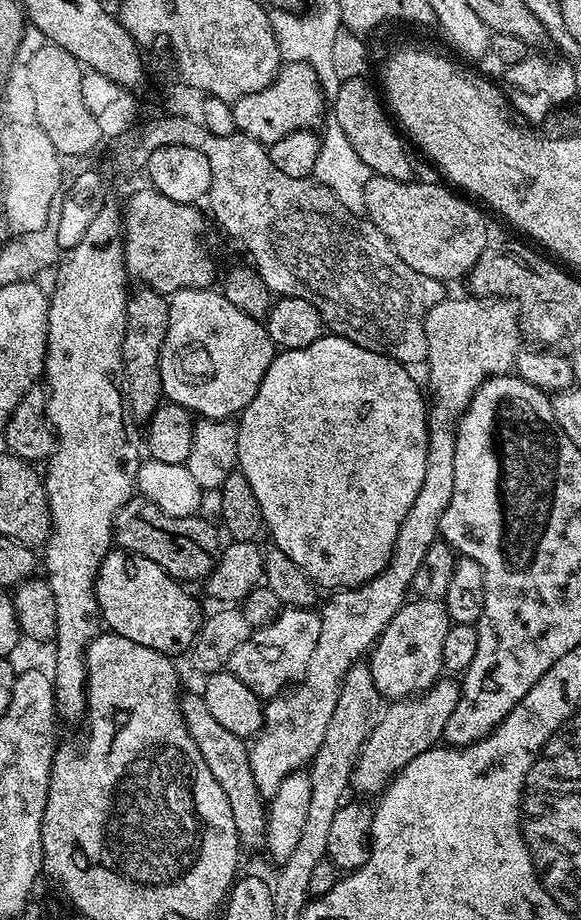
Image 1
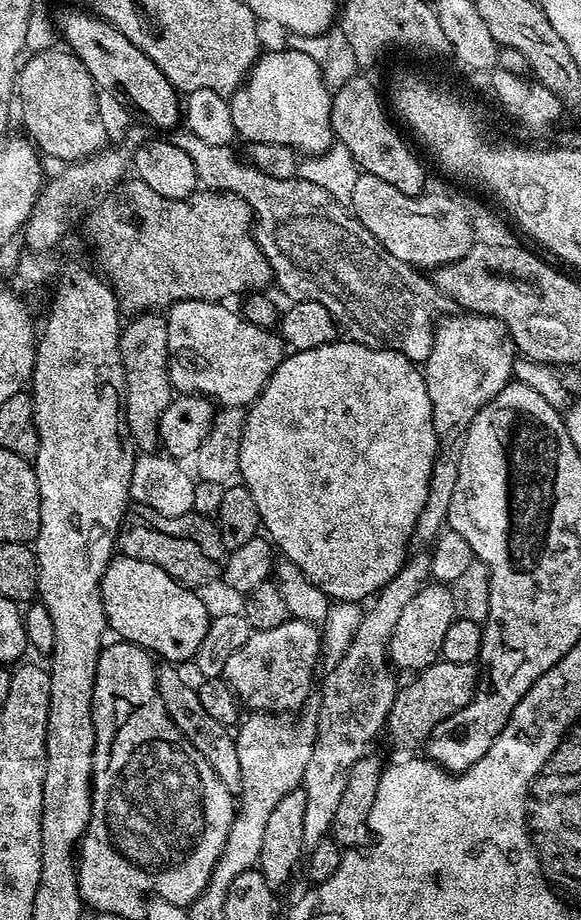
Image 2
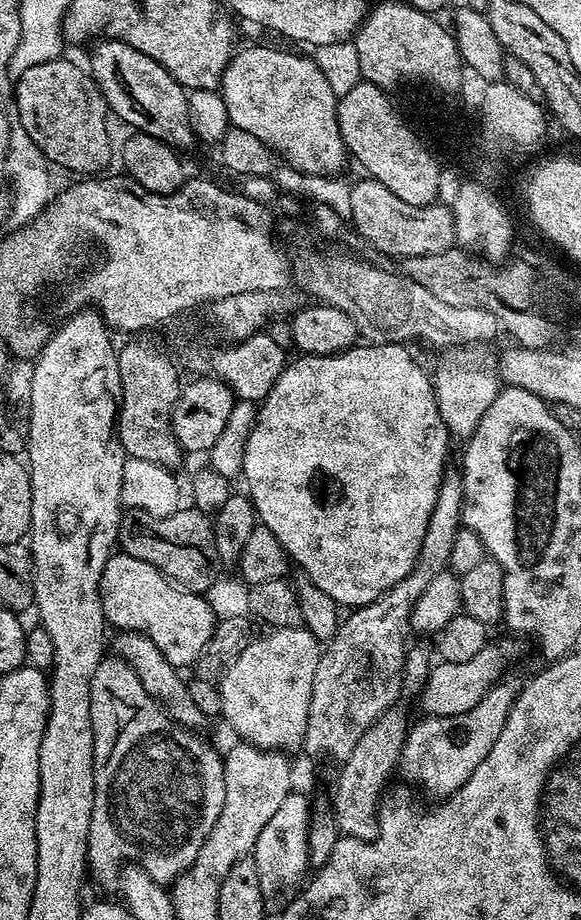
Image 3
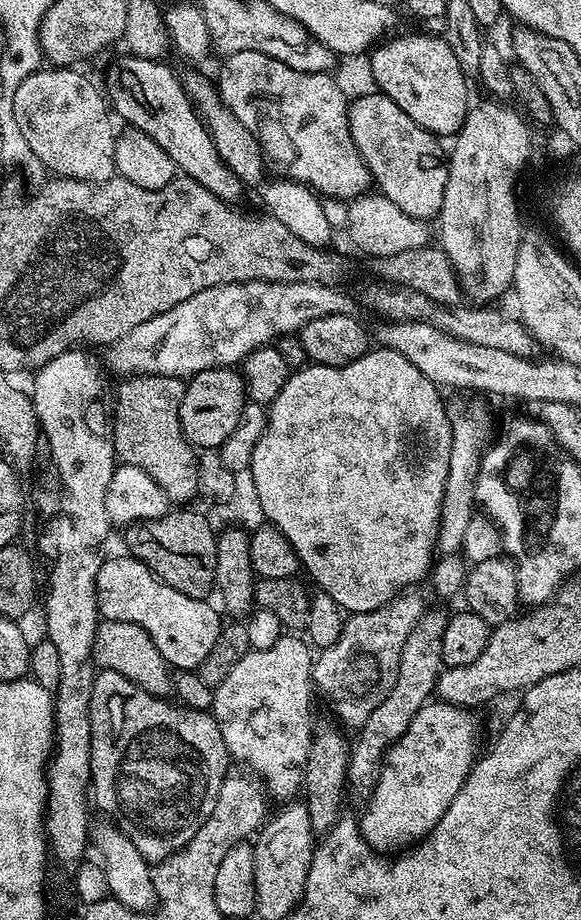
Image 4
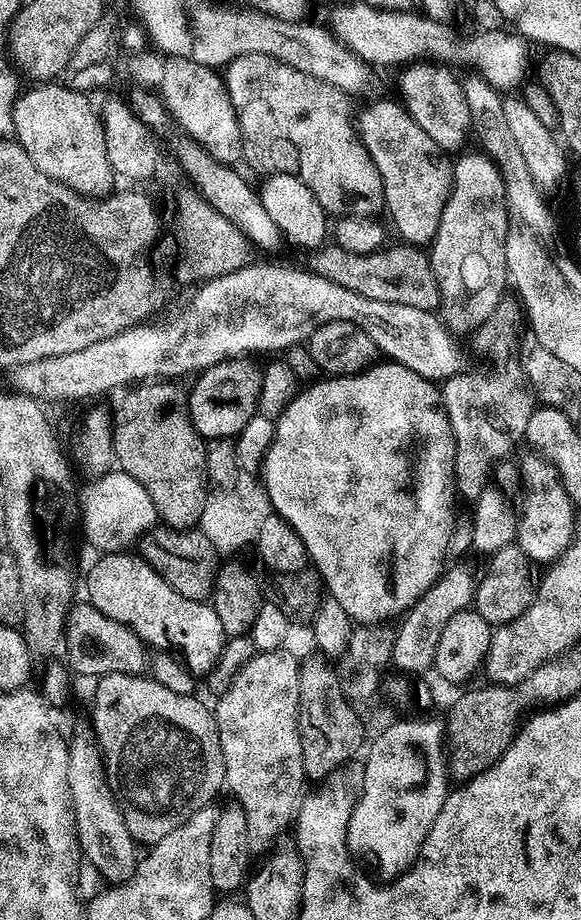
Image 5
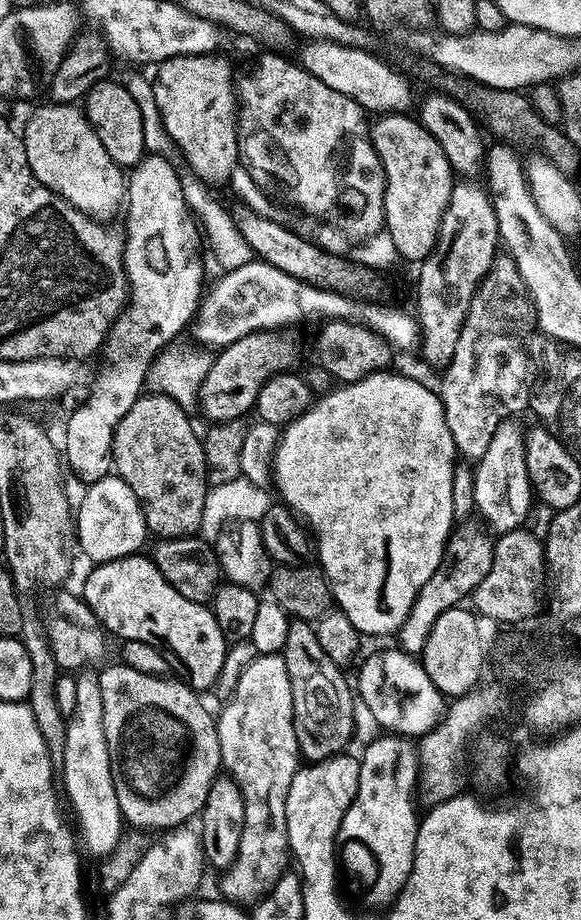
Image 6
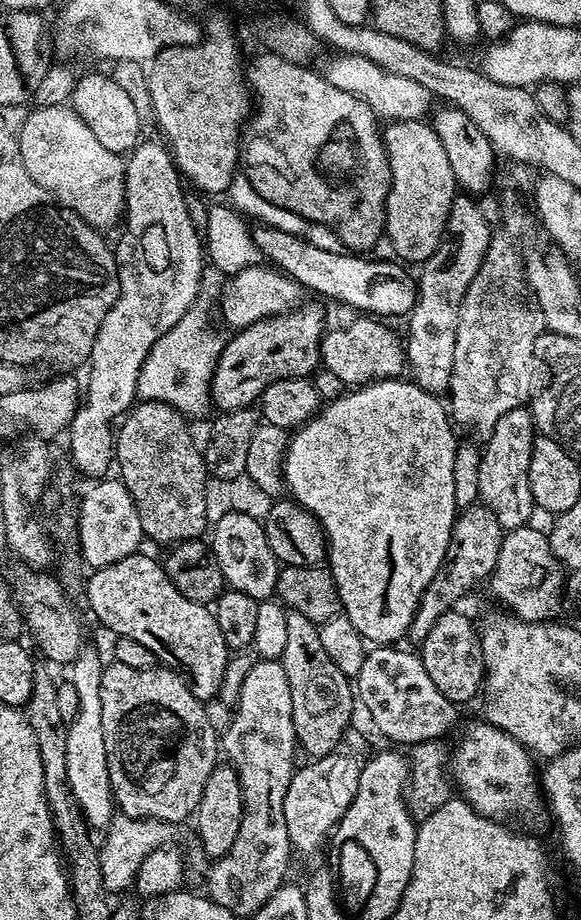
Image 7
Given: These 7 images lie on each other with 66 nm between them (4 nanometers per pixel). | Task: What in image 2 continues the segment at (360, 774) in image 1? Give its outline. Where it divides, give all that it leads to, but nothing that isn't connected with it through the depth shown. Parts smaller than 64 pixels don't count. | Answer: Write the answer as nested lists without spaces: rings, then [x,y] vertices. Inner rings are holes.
[[[440,658],[411,679],[397,691],[394,706],[390,706],[386,736],[400,744],[423,745],[438,722],[446,722],[450,714],[458,714],[462,706],[470,703],[478,687],[478,668],[476,664],[446,662]]]

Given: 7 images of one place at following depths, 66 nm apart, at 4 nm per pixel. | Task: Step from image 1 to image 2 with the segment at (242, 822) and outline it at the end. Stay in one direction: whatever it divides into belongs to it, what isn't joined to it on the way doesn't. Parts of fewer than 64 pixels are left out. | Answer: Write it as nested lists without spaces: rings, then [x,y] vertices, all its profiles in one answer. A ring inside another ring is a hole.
[[[164,664],[157,669],[156,689],[162,698],[166,712],[171,721],[179,728],[179,732],[194,746],[196,750],[208,762],[211,769],[218,774],[218,778],[230,789],[237,789],[240,784],[241,771],[238,763],[238,752],[235,735],[231,729],[216,718],[211,717],[202,707],[201,699],[198,698],[196,688],[189,685],[185,678],[174,668],[173,665]]]

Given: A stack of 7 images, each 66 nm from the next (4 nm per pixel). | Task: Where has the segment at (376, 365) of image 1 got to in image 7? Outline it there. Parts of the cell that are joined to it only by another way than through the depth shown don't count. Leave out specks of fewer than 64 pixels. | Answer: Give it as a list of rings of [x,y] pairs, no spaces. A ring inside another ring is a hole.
[[[404,378],[378,380],[375,384],[365,384],[355,390],[345,391],[344,395],[337,400],[325,403],[307,424],[302,424],[295,429],[284,449],[284,482],[287,491],[291,499],[318,521],[324,532],[326,564],[336,583],[343,615],[348,616],[350,622],[354,622],[354,626],[365,641],[376,646],[392,646],[407,637],[408,628],[420,605],[420,595],[426,590],[438,566],[444,561],[452,533],[452,523],[458,515],[454,498],[454,462],[458,441],[456,442],[456,436],[452,433],[454,424],[450,419],[449,409],[445,405],[444,408],[440,405],[439,395],[425,391],[415,382],[405,380]]]

